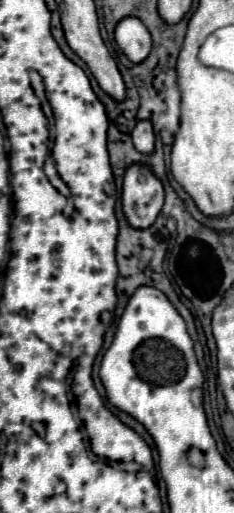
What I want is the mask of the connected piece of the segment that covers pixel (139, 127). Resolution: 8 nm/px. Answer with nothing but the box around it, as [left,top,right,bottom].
[132,121,154,155]

